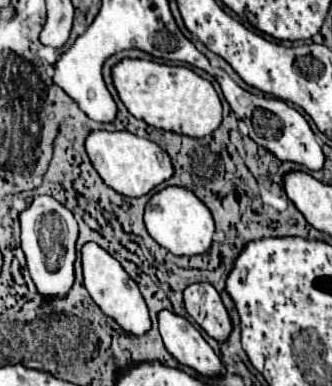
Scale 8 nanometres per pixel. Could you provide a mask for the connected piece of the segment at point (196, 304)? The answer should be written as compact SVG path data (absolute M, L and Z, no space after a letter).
M208 282L190 284L184 290L184 306L194 322L214 340L224 344L232 334L232 320L216 288Z

